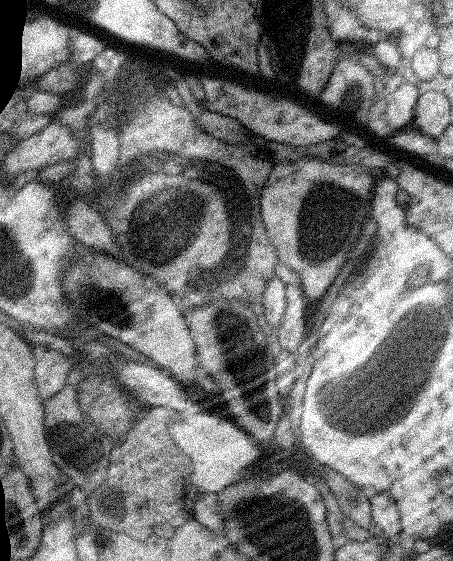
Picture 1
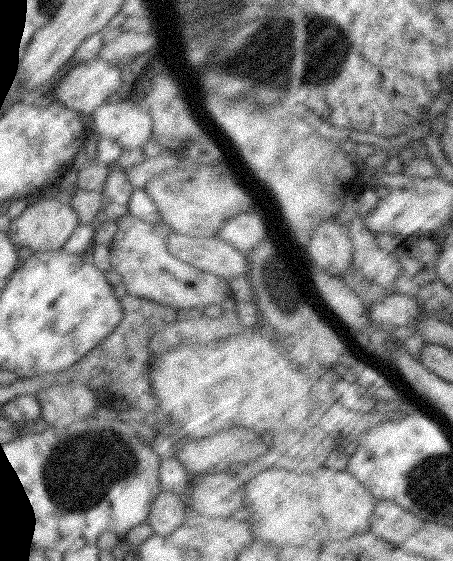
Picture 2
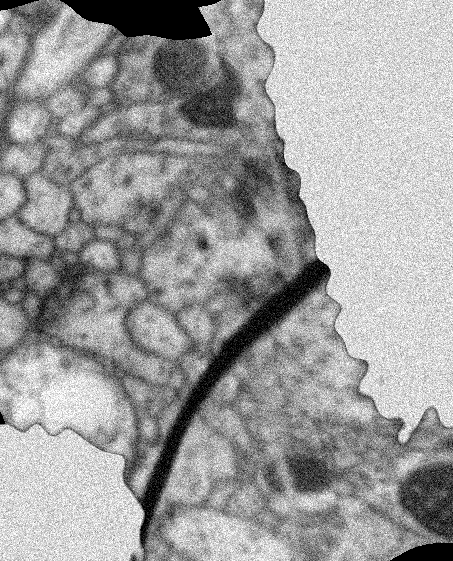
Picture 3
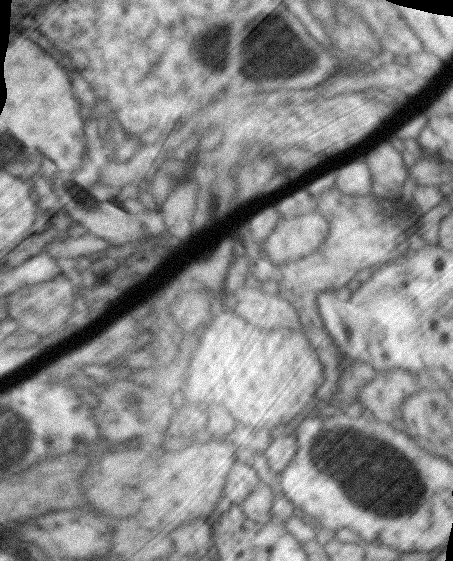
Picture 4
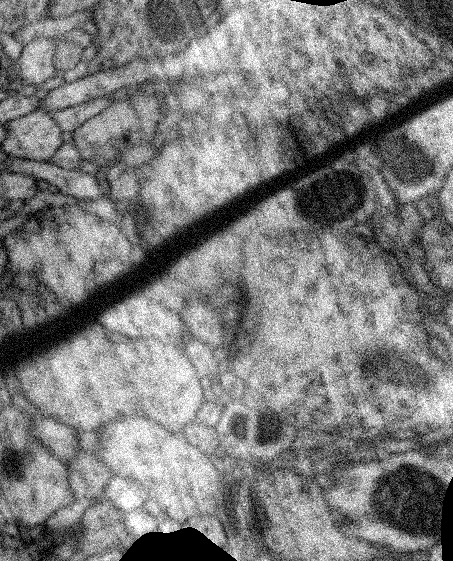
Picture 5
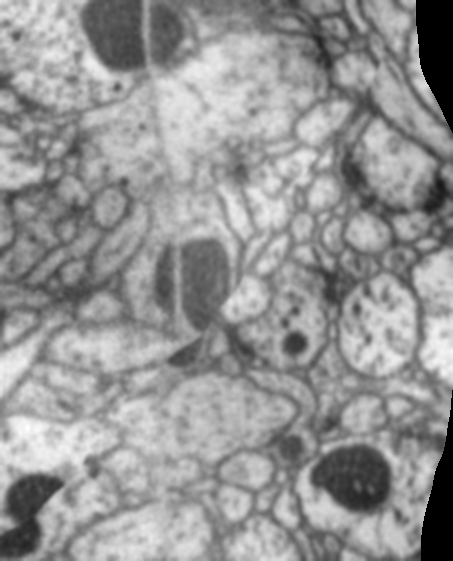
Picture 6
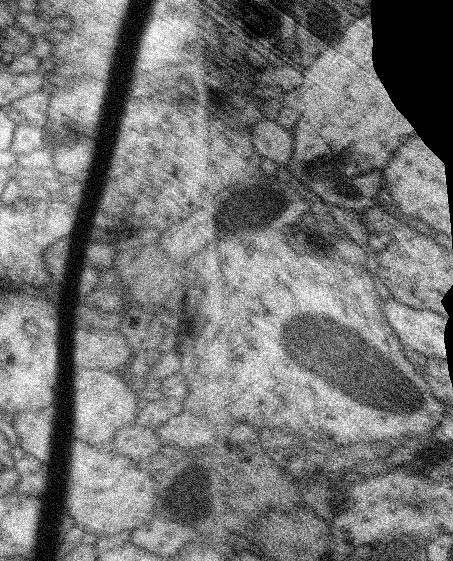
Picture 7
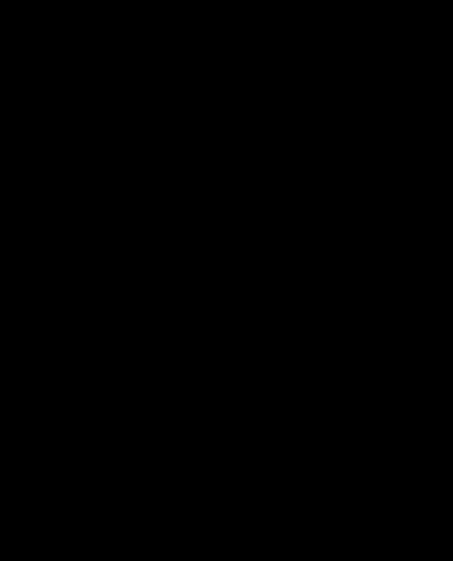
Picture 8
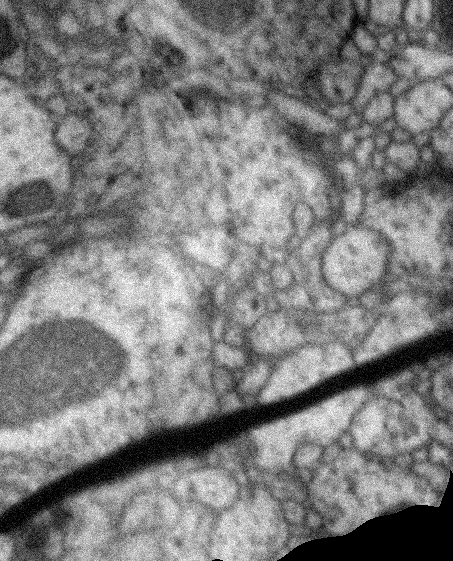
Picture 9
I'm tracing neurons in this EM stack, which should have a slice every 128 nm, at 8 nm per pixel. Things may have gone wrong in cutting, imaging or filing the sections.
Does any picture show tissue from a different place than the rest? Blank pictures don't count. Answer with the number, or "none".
1

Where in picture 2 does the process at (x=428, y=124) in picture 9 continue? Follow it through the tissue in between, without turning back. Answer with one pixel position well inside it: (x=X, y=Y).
(x=132, y=128)

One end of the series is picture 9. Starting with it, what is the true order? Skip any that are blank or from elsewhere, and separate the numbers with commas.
9, 7, 5, 3, 4, 2, 6

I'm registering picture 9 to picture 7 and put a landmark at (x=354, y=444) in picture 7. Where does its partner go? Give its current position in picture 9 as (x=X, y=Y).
(x=50, y=451)

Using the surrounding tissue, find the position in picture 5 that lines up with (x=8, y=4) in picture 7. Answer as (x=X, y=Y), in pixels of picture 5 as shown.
(x=49, y=28)

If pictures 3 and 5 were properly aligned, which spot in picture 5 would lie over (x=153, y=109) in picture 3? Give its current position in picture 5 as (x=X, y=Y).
(x=154, y=52)

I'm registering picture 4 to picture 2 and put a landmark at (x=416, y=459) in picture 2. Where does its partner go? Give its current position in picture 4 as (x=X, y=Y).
(x=22, y=409)

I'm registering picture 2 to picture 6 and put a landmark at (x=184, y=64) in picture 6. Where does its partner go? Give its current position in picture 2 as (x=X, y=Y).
(x=249, y=86)

